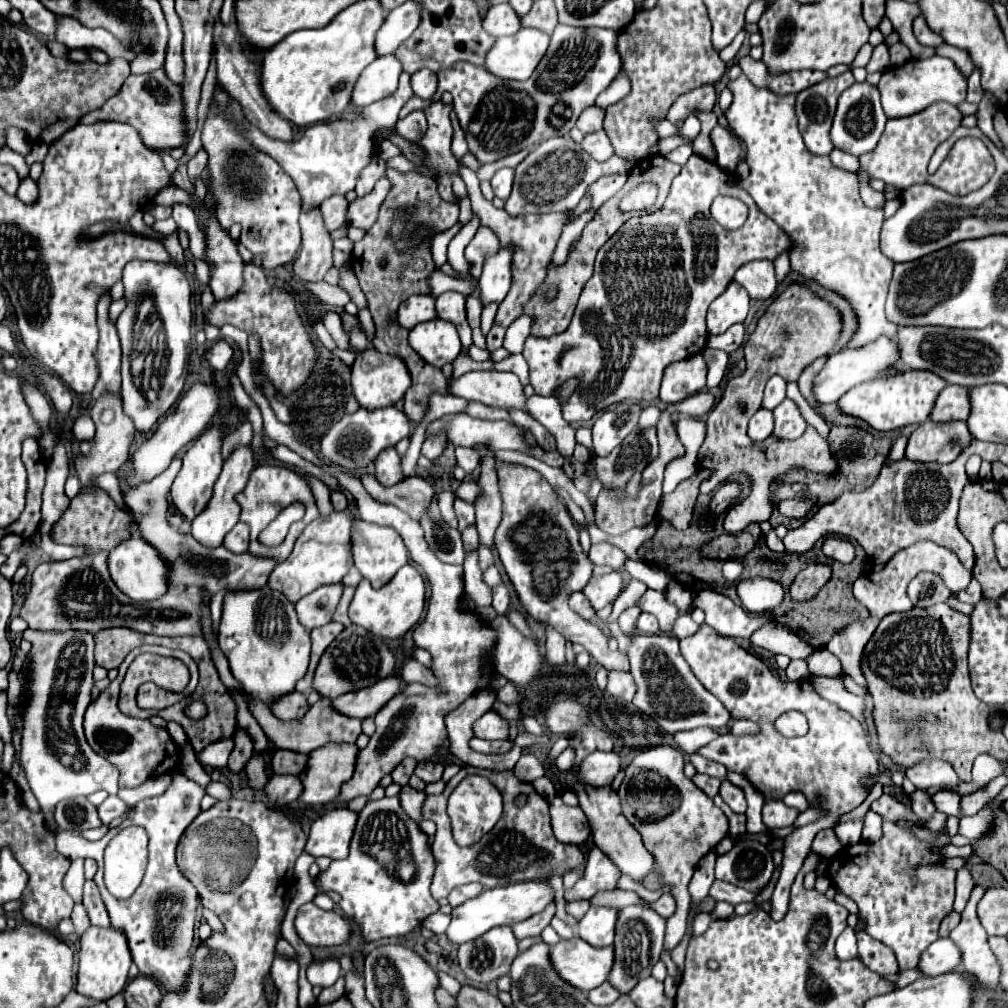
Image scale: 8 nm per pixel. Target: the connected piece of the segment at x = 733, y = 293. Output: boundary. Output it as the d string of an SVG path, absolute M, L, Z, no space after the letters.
M732 281L728 289L712 301L708 309L708 331L712 335L724 333L730 325L742 321L742 317L748 315L748 303L750 297L742 285Z

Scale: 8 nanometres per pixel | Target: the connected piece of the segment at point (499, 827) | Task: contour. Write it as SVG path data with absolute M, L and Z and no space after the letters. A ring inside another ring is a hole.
M464 765L458 775L454 775L448 783L444 793L440 795L428 795L424 805L424 819L430 819L436 823L438 831L432 843L432 853L436 861L436 871L432 879L432 897L442 899L448 897L448 893L454 887L478 881L486 889L500 887L506 883L522 883L526 879L546 879L552 875L564 875L580 865L584 865L584 853L578 845L566 845L560 843L550 825L550 813L548 813L548 801L542 797L530 783L520 781L514 771L482 771L484 777L488 777L502 793L504 797L504 813L500 821L494 825L490 833L486 833L478 843L470 847L460 847L450 835L450 819L446 813L446 801L450 797L450 791L468 775L476 773L476 767ZM526 795L524 805L516 805L516 797Z

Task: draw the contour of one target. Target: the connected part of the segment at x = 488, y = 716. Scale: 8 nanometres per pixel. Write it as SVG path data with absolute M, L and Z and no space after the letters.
M488 711L472 725L474 737L478 739L506 739L508 737L508 721L504 721L498 713Z

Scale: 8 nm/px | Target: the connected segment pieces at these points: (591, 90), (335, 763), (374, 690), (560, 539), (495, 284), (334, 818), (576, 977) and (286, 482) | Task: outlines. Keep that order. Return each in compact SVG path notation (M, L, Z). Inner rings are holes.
M556 25L550 39L550 47L528 81L504 81L500 77L494 77L482 67L474 67L472 63L456 63L454 67L450 67L450 71L436 73L438 93L448 91L452 95L454 111L466 133L470 153L474 153L482 163L492 163L524 147L534 147L544 139L556 135L568 135L578 115L586 107L594 105L596 97L612 83L612 79L620 71L622 61L618 59L618 51L614 51L614 39L618 39L618 33L610 29L600 29L600 27L578 29L568 25Z
M328 743L320 749L314 749L308 757L306 771L300 775L300 781L304 787L300 801L306 805L326 805L330 801L334 801L340 795L342 783L346 783L354 773L356 753L358 753L358 747L350 745L350 743Z
M386 677L380 683L366 687L362 691L340 695L338 699L334 699L334 709L346 717L366 719L376 715L398 691L400 691L400 679Z
M506 465L498 471L498 483L504 499L504 517L496 531L496 551L500 555L500 561L504 565L504 571L514 585L516 597L522 603L522 607L536 619L552 619L560 617L562 613L572 613L568 607L568 597L574 591L582 591L592 575L592 563L584 555L580 543L578 543L578 529L562 501L558 501L558 495L552 491L550 483L544 481L544 477L524 465Z
M502 247L496 255L486 257L484 271L480 275L480 303L486 307L490 303L502 303L510 289L510 263L512 253Z
M346 807L328 809L322 817L318 817L308 835L306 853L312 857L330 857L344 859L348 855L348 845L356 827L358 813Z
M580 937L560 941L550 949L550 961L558 977L588 993L606 981L614 963L614 947L592 947Z
M264 463L264 465L254 467L254 471L250 473L250 479L248 479L244 491L240 491L240 493L236 495L236 501L238 501L240 507L242 507L240 521L244 521L244 523L250 525L250 549L248 549L248 551L254 553L254 555L264 555L264 557L286 559L286 557L292 553L294 541L298 539L298 535L302 533L302 529L304 529L310 521L314 521L314 519L318 517L318 509L316 509L316 501L314 501L314 495L312 495L312 491L310 491L310 485L308 485L294 469L290 469L290 467L286 467L286 465L268 465L268 463ZM294 501L300 501L300 503L306 505L306 515L304 515L298 523L294 523L294 525L290 527L286 539L284 539L278 547L266 547L266 545L262 545L262 543L258 541L258 535L262 533L262 529L266 529L268 523L272 523L272 521L278 517L278 513L280 513L286 505L290 505L290 503L294 503Z

